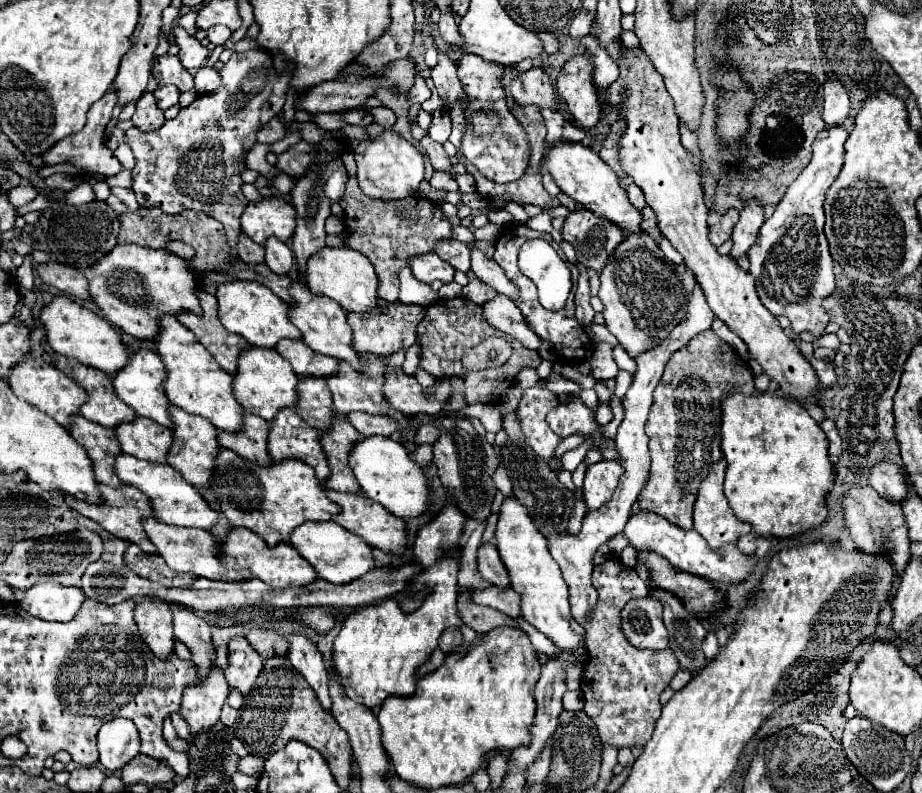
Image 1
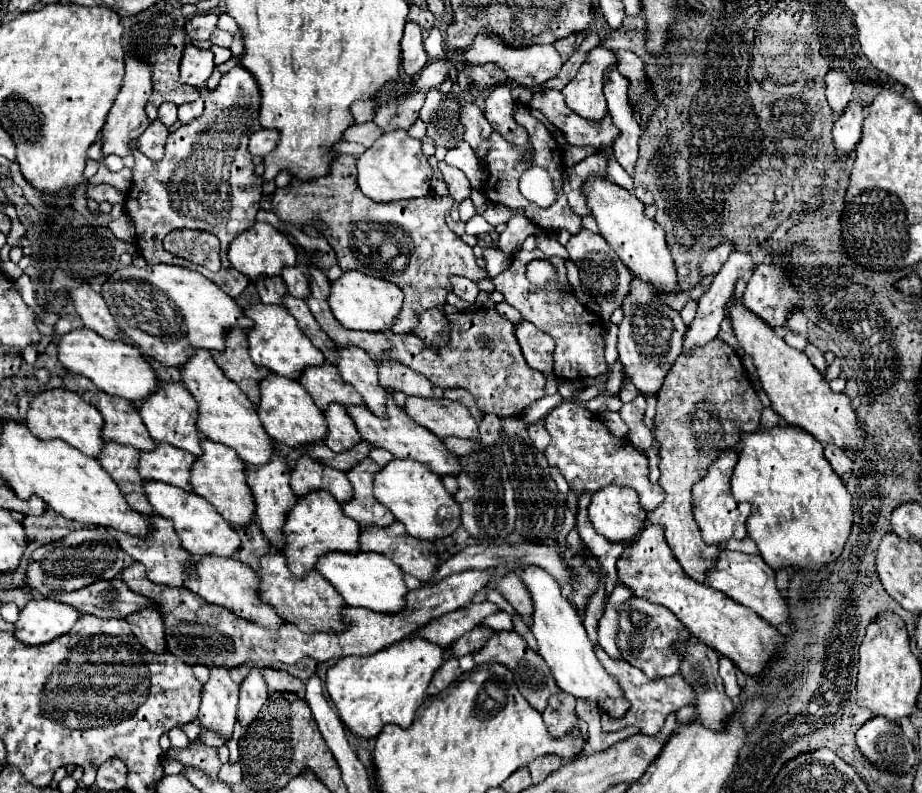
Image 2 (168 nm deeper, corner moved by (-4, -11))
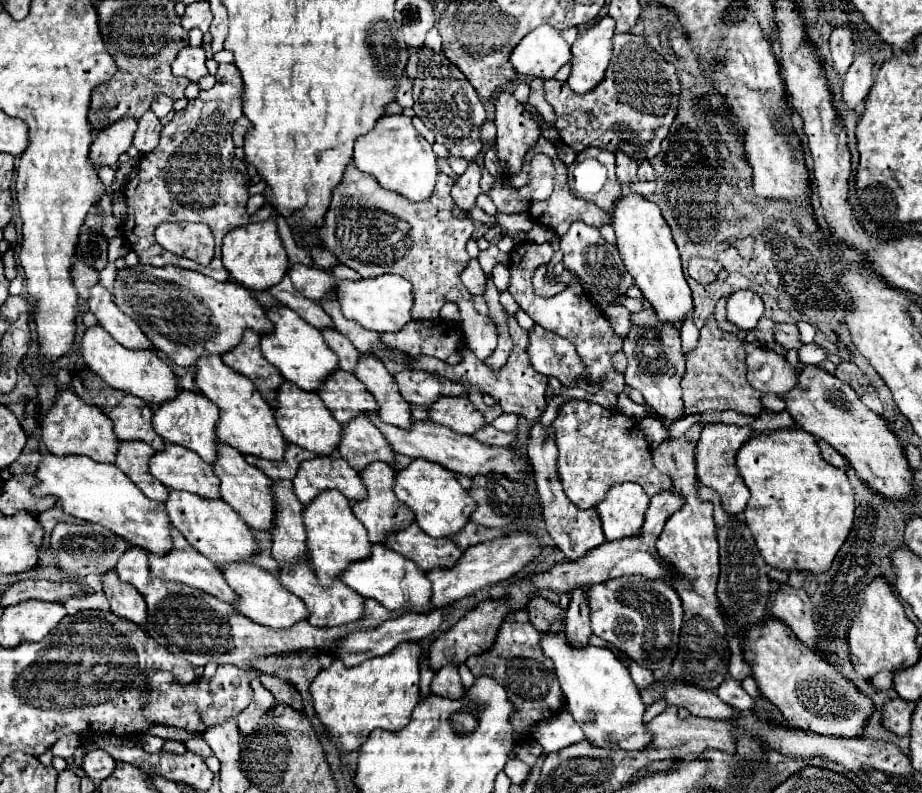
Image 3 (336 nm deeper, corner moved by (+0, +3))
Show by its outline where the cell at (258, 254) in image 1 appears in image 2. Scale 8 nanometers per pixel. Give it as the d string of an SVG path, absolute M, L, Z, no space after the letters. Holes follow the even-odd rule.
M264 277L264 279L256 279L256 289L258 295L262 299L262 303L276 303L282 305L282 297L286 295L286 287L284 281L280 277Z

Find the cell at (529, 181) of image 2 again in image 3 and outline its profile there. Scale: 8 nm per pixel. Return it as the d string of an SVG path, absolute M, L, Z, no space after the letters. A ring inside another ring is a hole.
M536 155L530 165L530 183L520 189L520 195L526 201L548 199L554 189L554 165L546 155Z

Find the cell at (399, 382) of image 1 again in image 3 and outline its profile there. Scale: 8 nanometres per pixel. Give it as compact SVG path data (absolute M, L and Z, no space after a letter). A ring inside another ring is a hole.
M440 397L428 413L434 423L464 435L472 435L486 425L482 413L468 401L468 397Z

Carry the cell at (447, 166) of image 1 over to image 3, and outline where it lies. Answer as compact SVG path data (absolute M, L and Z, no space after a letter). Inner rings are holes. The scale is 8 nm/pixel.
M470 163L466 173L456 181L452 189L452 197L462 211L470 211L476 205L476 197L482 193L480 189L480 179L482 179L482 167L476 163Z

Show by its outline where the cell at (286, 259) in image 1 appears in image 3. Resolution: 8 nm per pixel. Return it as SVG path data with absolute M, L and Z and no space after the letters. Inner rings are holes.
M292 265L288 275L290 275L292 283L296 285L296 289L314 303L318 303L320 297L328 297L328 289L332 289L332 293L336 293L338 281L324 269Z

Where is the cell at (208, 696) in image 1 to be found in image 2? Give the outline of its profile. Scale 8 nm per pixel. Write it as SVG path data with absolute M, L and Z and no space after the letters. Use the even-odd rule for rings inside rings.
M204 731L196 739L190 739L188 747L184 747L184 749L176 749L176 747L170 749L168 751L168 757L178 759L184 765L200 767L210 777L216 777L218 775L218 769L222 765L220 759L218 759L218 749L216 747L210 747L210 745L204 745L202 735L204 735Z

